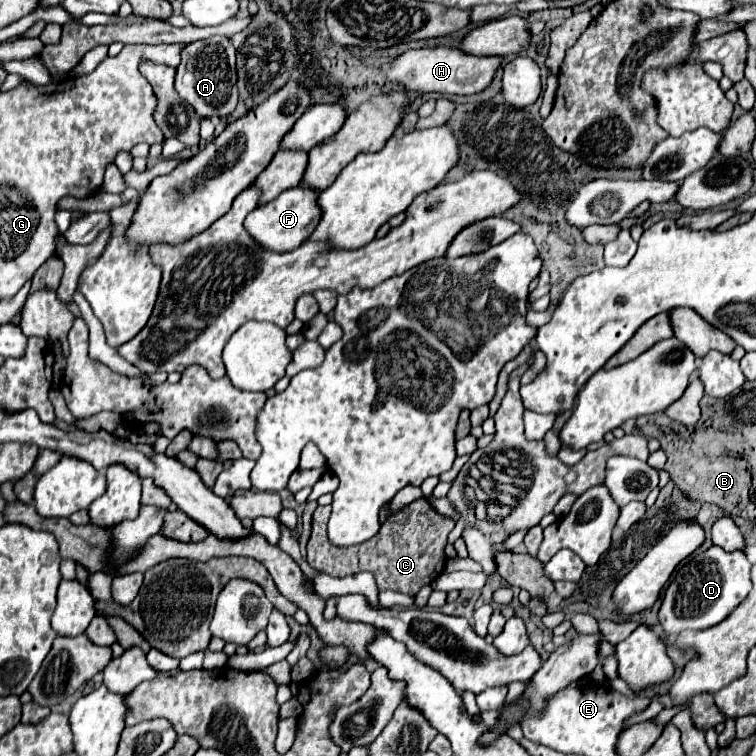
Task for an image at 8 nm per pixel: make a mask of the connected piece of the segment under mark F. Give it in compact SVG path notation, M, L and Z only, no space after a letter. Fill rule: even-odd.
M307 186L289 188L273 202L255 208L247 216L245 228L267 250L275 250L275 252L295 250L299 244L307 240L307 236L311 236L311 228L315 228L315 224L319 222L319 204L315 204L317 198L319 198L319 190L315 188L307 188Z

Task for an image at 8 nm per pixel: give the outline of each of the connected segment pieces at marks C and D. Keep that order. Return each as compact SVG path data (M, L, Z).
M419 498L411 502L407 508L389 516L371 540L355 548L339 548L329 542L329 516L331 506L317 506L311 520L311 538L307 542L307 562L311 568L319 572L325 572L335 578L353 576L357 572L371 572L377 580L379 590L397 590L415 596L425 584L431 584L445 570L447 536L453 530L455 522L437 516L437 512L429 506L425 498Z
M719 546L695 554L683 564L667 586L659 606L659 624L663 634L677 636L683 630L703 630L725 620L751 592L751 562L743 552L725 552Z

